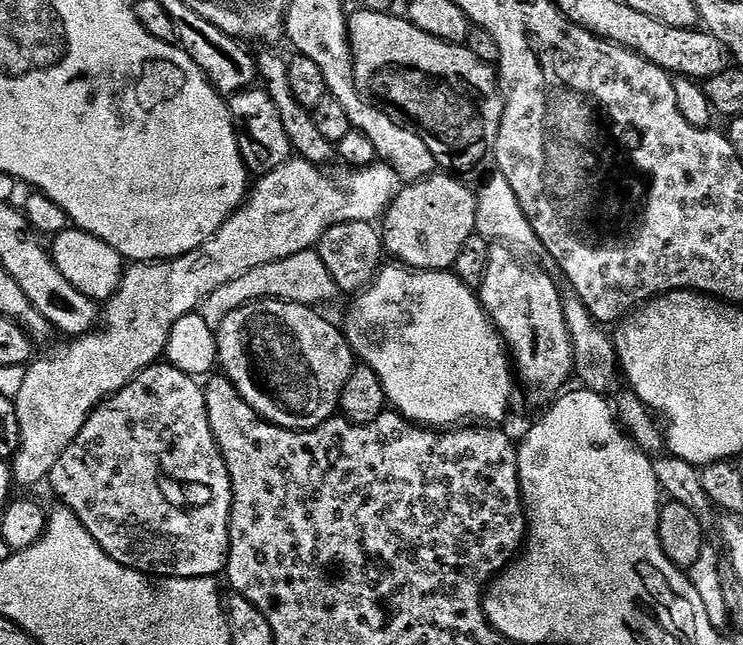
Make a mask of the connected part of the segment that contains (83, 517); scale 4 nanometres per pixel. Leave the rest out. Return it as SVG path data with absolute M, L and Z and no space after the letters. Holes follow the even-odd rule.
M157 362L144 368L123 389L126 391L126 396L119 396L117 392L112 393L105 400L106 408L99 405L102 414L98 414L98 418L94 418L94 424L86 422L86 425L82 426L82 430L79 431L78 437L74 438L74 442L70 442L70 446L66 446L62 458L58 458L58 462L54 462L50 485L52 484L53 490L60 495L59 503L63 507L69 508L82 522L82 526L86 526L86 530L90 530L94 542L98 542L98 546L102 546L102 550L106 550L106 554L110 554L112 564L121 564L130 570L142 572L153 578L202 578L206 574L216 574L212 572L223 573L228 566L228 551L230 550L232 483L220 447L210 430L209 412L206 410L205 394L201 383L195 377L186 375L184 371L178 370L170 363ZM154 400L156 400L156 412L150 412L148 406Z

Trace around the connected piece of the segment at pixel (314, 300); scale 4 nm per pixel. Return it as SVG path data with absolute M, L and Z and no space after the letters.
M302 251L288 259L276 260L274 263L267 263L266 266L255 267L240 278L232 279L225 286L220 286L216 291L216 296L220 298L226 296L226 302L220 304L206 302L201 305L200 313L206 318L207 325L215 330L220 328L222 322L234 310L256 300L284 300L316 308L321 306L320 304L332 301L336 296L339 297L339 294L337 285L333 282L317 251Z

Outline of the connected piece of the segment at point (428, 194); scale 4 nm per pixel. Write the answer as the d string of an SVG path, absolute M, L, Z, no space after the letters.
M433 174L425 180L405 183L396 193L392 205L382 217L383 251L396 259L393 261L418 272L447 272L455 269L468 239L477 235L477 193L468 189L460 180L463 179L452 174Z

